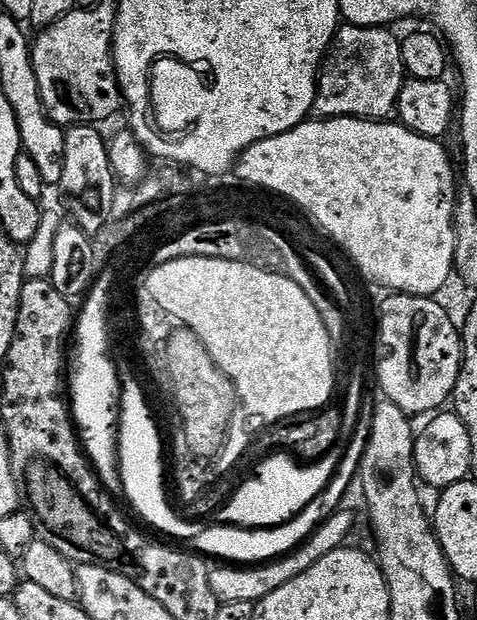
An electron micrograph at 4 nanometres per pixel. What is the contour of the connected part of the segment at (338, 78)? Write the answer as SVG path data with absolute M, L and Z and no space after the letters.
M344 24L336 31L336 36L332 40L332 45L328 47L327 54L322 59L322 65L318 71L316 79L316 99L312 105L313 111L321 119L325 118L367 118L369 120L384 120L389 117L396 109L396 98L400 94L402 85L401 79L396 79L396 70L398 74L398 42L394 37L392 39L391 29L381 28L378 26L354 26L351 24Z

